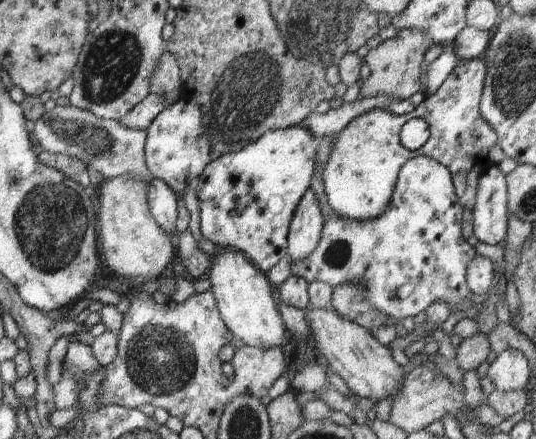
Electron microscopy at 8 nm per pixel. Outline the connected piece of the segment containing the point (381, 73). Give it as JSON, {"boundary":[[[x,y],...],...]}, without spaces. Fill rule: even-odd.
{"boundary":[[[402,29],[395,38],[384,41],[374,50],[369,50],[364,61],[371,74],[369,78],[361,80],[360,98],[371,96],[389,96],[399,100],[409,99],[423,90],[424,79],[421,77],[421,63],[427,50],[432,47],[431,36],[419,30]]]}

